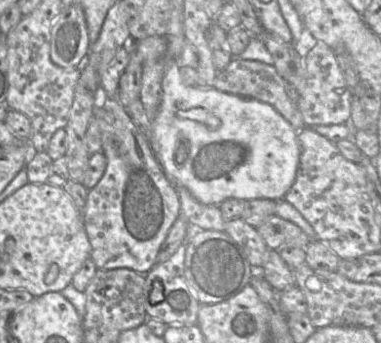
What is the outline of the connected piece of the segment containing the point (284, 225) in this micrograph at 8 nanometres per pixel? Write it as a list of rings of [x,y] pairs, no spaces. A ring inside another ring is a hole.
[[[277,215],[267,217],[257,230],[269,249],[292,246],[305,250],[312,241],[296,224]]]

